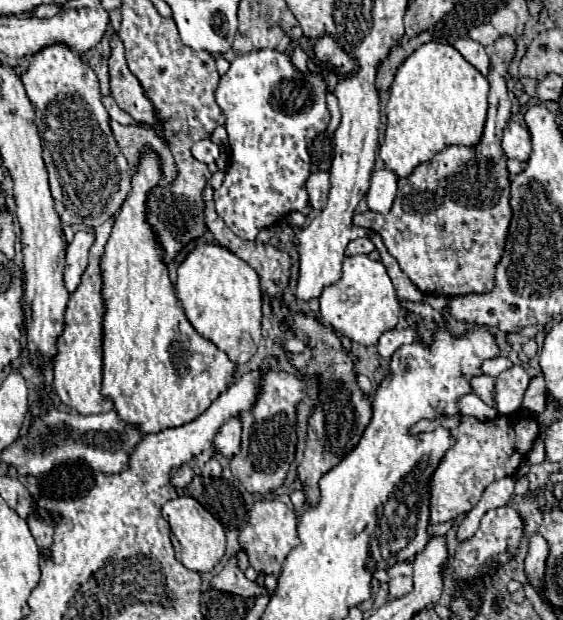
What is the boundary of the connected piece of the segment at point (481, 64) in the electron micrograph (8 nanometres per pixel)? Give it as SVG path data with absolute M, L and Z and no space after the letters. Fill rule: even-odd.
M466 37L466 39L454 41L454 47L456 47L456 49L460 51L460 55L462 55L468 63L472 63L482 75L488 75L490 57L488 57L484 45L480 45L480 43L476 43L476 41L472 41L472 39Z

